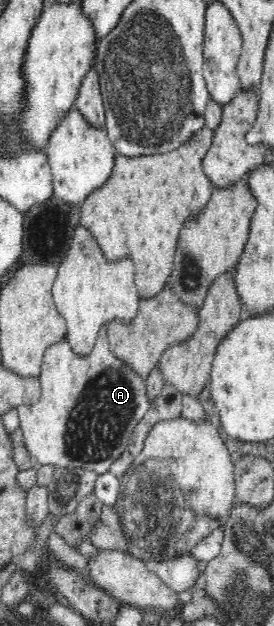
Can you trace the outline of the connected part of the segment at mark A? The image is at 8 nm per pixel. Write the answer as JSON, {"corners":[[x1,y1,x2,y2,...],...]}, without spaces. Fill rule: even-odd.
{"corners":[[106,327,100,329,94,351,91,351,88,357,78,357,70,347,66,336,62,341,56,341,44,351,40,371,38,377,41,385,40,399,34,405,17,407,19,428,31,457,40,465,86,469,95,471,98,475,108,472,112,463,127,449,138,421,151,408,151,402,146,397,145,379,112,353]]}

